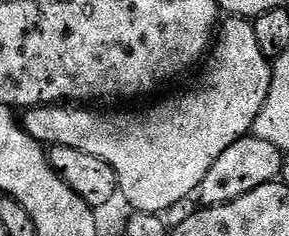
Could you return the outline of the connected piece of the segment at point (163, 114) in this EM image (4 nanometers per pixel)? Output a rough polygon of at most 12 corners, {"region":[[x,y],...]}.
{"region":[[222,21],[196,88],[144,112],[24,111],[39,144],[109,162],[134,211],[198,193],[254,129],[273,64]]}

